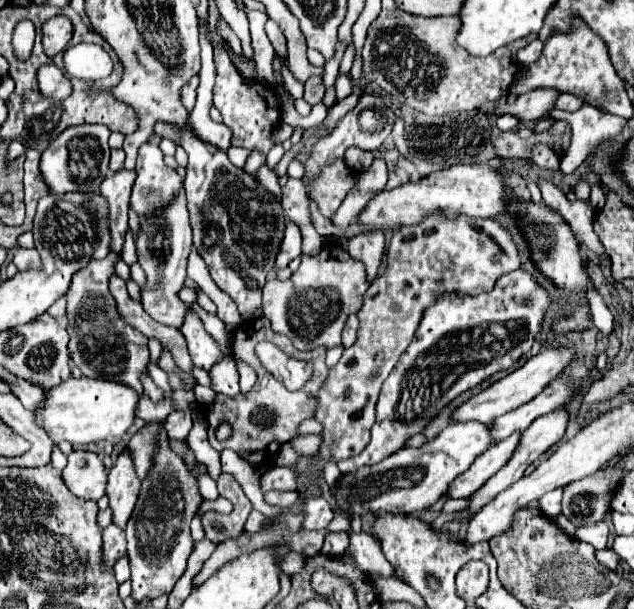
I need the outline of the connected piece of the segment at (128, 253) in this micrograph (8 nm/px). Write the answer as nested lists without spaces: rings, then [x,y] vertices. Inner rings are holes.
[[[131,230],[125,236],[125,246],[123,246],[123,252],[121,252],[121,260],[129,266],[133,266],[137,262],[137,252],[135,252],[135,242],[133,242],[133,236],[131,236]]]

